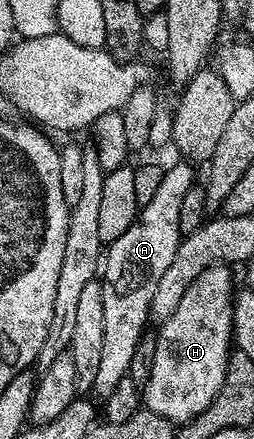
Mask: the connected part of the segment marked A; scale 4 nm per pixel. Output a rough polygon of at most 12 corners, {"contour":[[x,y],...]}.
{"contour":[[167,166],[158,192],[107,246],[105,328],[92,388],[107,398],[149,328],[197,180]]}

